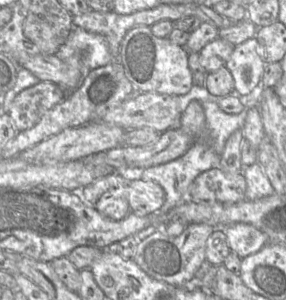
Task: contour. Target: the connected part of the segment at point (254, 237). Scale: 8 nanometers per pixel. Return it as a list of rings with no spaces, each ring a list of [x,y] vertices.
[[[235,223],[225,228],[225,235],[230,250],[241,259],[258,252],[270,243],[269,237],[247,223]]]

